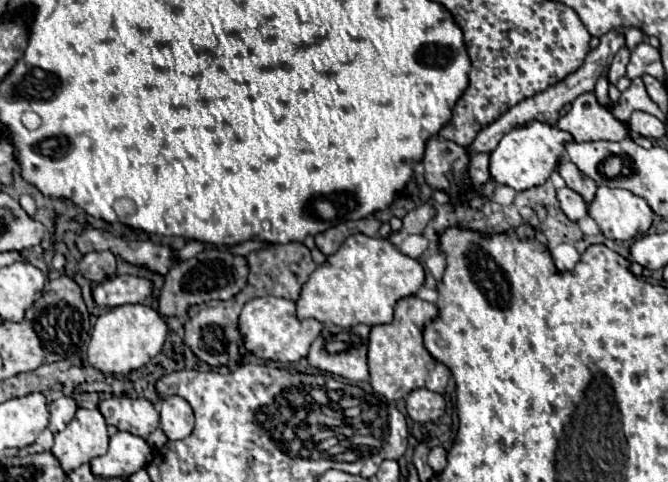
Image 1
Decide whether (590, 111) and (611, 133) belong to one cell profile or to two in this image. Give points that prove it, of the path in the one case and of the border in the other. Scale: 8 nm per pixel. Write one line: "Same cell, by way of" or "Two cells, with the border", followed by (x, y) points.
Same cell, by way of (606, 117)

